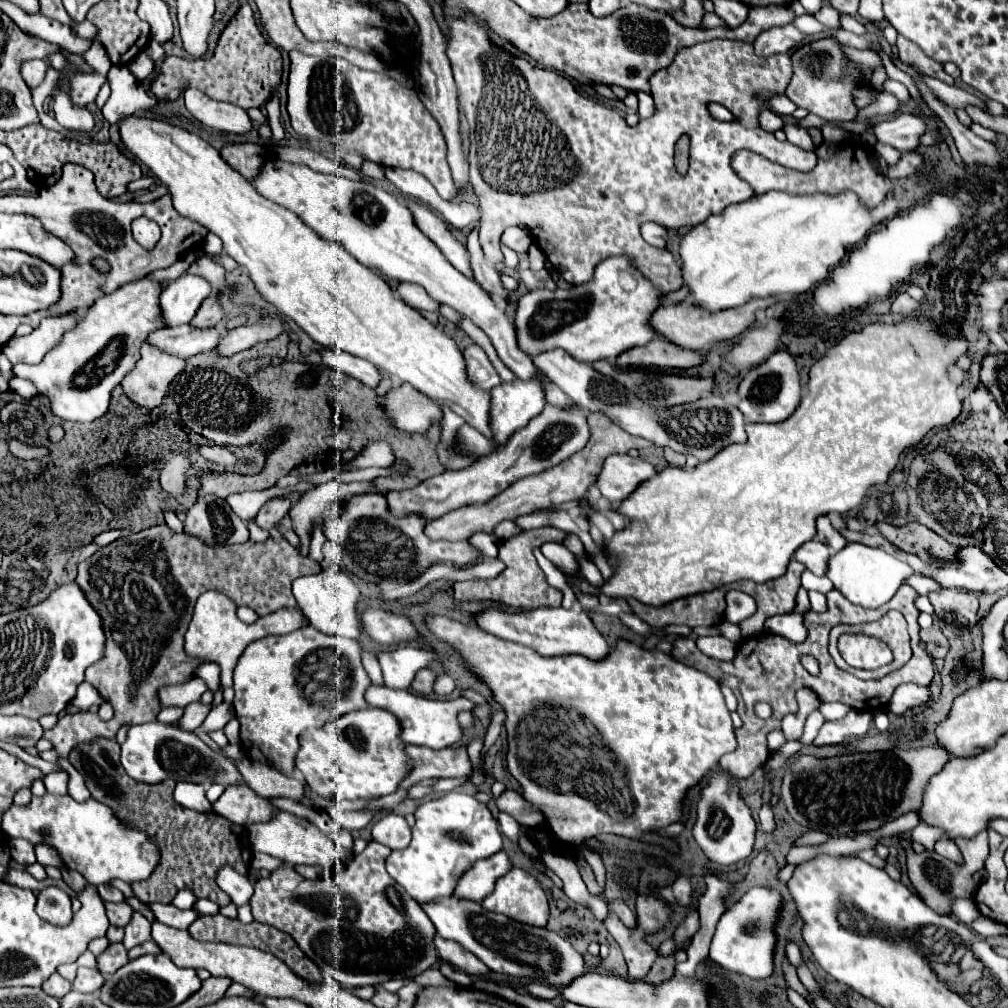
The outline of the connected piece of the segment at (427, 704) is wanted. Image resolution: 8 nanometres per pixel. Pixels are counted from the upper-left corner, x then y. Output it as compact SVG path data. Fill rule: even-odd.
M370 684L370 688L364 694L368 706L378 706L384 710L390 710L400 722L402 722L402 740L406 744L416 746L428 746L428 748L448 748L456 744L462 736L462 728L458 724L456 714L460 710L472 710L476 704L468 698L456 698L456 700L432 700L426 696L418 696L410 690L392 690L388 686L376 686Z

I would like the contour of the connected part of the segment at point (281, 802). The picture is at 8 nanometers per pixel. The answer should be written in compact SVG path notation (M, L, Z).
M272 798L270 802L272 802L272 806L276 806L276 810L292 812L292 814L296 814L296 816L300 816L300 818L304 818L304 820L316 824L316 826L318 826L320 830L324 830L330 838L334 838L334 834L342 830L342 828L340 828L340 826L330 818L328 812L314 810L314 808L306 806L306 804L294 802L294 800L290 800L290 798Z

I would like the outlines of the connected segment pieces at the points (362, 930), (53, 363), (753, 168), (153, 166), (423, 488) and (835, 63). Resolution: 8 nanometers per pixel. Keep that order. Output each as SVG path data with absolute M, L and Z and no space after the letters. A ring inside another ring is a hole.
M372 840L362 856L354 856L350 868L346 868L346 876L342 876L342 882L338 882L336 876L326 876L322 880L306 880L294 868L274 870L268 878L258 880L254 886L254 896L250 898L252 916L262 924L274 926L290 934L304 950L304 954L312 958L322 972L332 974L346 990L368 984L384 984L388 980L420 974L428 970L434 960L438 960L438 956L434 954L436 928L432 928L420 904L416 904L416 900L412 900L408 892L388 876L384 860L390 852L392 850L388 850L384 844ZM280 882L300 884L294 890L288 890Z
M142 276L130 284L120 286L114 294L108 294L82 316L78 326L66 332L60 344L50 350L36 366L18 364L14 374L18 378L32 380L40 394L52 402L52 412L72 422L92 422L108 412L112 390L124 380L128 372L140 360L140 346L150 332L166 328L160 316L160 292L162 282Z
M848 140L848 142L840 144L838 152L834 156L830 156L828 160L818 158L818 164L812 172L788 170L780 164L774 164L774 162L766 160L764 156L754 154L754 152L738 152L734 156L732 164L734 164L736 174L742 180L748 180L748 184L754 188L756 194L764 194L764 192L770 192L770 190L780 190L780 192L788 192L788 194L814 194L814 192L838 194L842 190L852 190L860 196L860 200L864 204L874 208L888 194L888 178L874 166L874 162L870 160L870 152L866 148L868 146L864 142Z
M128 116L120 122L120 136L126 148L134 154L134 158L146 164L154 172L154 176L170 188L174 208L182 216L188 216L198 224L206 226L210 232L218 234L224 242L226 254L248 270L258 292L284 316L294 320L314 342L318 342L324 348L348 352L352 356L372 362L380 370L386 370L386 374L396 384L414 386L426 398L430 398L438 406L448 406L452 412L462 416L466 424L476 428L480 434L492 438L492 396L490 392L480 390L470 382L466 374L466 362L458 344L442 330L432 326L418 310L410 308L404 300L400 300L380 274L362 266L338 244L316 236L316 232L312 232L296 214L286 212L286 208L258 194L256 188L242 174L230 168L222 160L222 156L200 136L160 120L136 116Z
M546 404L542 414L532 418L526 424L526 428L516 430L504 446L498 446L494 452L482 456L470 468L458 472L442 472L438 476L424 480L416 488L390 492L386 498L396 516L406 516L408 512L420 512L422 516L432 520L460 506L492 500L492 496L500 494L516 480L538 474L540 470L548 470L566 460L568 456L580 452L586 446L588 438L590 428L586 422L586 414L584 410L580 410L580 406L574 404L572 408L556 408L552 404Z
M834 38L816 40L810 44L802 44L792 52L794 76L786 88L786 96L798 106L816 114L824 120L846 122L856 118L856 106L852 102L852 90L856 84L844 76L846 72L846 58L840 52L840 46Z

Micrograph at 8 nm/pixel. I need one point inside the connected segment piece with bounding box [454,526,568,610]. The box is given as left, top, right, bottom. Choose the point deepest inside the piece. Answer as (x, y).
(522, 585)

